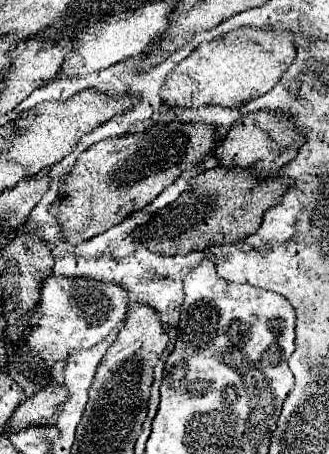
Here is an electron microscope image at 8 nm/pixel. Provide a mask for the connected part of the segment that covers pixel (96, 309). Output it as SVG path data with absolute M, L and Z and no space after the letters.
M51 276L43 286L39 308L31 314L33 324L27 336L27 348L35 358L45 360L47 366L53 368L53 364L65 360L71 350L91 348L101 342L125 316L125 304L127 292L115 284Z

